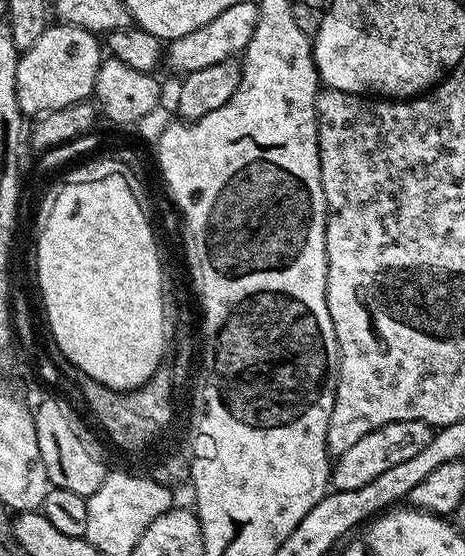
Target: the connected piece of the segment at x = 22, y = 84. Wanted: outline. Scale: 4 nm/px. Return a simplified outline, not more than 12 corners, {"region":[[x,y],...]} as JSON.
{"region":[[53,23],[24,50],[22,114],[94,96],[103,45]]}

